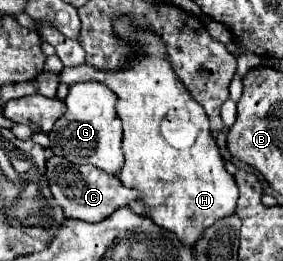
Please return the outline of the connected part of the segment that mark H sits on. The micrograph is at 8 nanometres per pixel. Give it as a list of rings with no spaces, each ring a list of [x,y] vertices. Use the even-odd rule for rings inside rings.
[[[122,16],[114,20],[114,31],[122,35],[122,39],[138,39],[138,43],[146,43],[150,51],[142,59],[134,59],[126,71],[114,71],[110,75],[108,71],[94,71],[90,65],[80,65],[74,69],[62,69],[60,73],[60,83],[84,83],[84,81],[98,81],[110,87],[118,95],[116,103],[116,113],[122,119],[124,127],[124,141],[122,141],[122,153],[124,153],[124,165],[120,171],[120,181],[124,187],[134,187],[138,189],[144,197],[142,203],[148,205],[148,217],[158,223],[160,227],[174,231],[176,237],[184,245],[194,245],[198,241],[198,235],[204,233],[206,227],[210,227],[214,221],[230,215],[236,209],[238,201],[238,185],[234,177],[226,171],[224,161],[220,157],[220,151],[216,147],[214,137],[210,135],[210,121],[206,111],[202,109],[200,103],[196,103],[182,87],[182,81],[176,79],[170,61],[167,59],[166,49],[158,36],[148,27],[136,27],[129,17]]]

